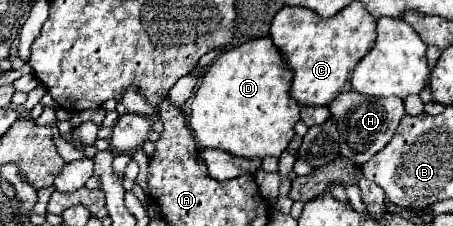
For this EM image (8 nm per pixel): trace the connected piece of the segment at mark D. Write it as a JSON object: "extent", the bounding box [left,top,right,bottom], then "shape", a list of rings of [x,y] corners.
{"extent":[189,37,299,159],"shape":[[[259,37],[241,43],[239,47],[231,47],[223,51],[211,67],[205,71],[201,85],[191,101],[191,117],[189,117],[189,129],[195,135],[195,141],[201,147],[211,149],[223,149],[231,155],[243,157],[243,159],[263,159],[267,155],[279,157],[291,137],[295,135],[295,121],[299,121],[299,105],[289,97],[289,85],[291,85],[291,71],[285,67],[277,47],[269,37]]]}

